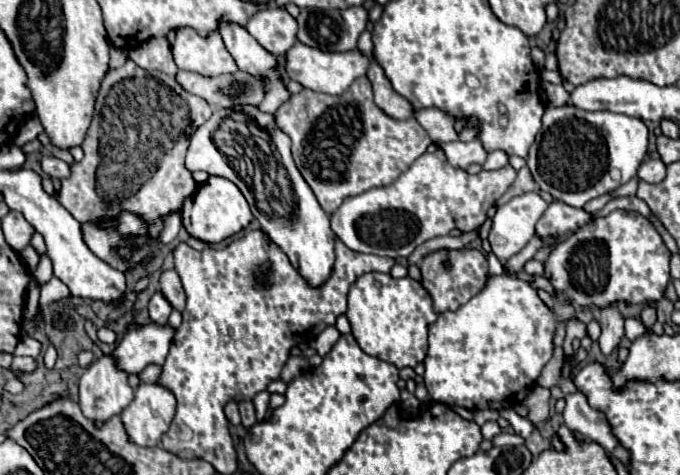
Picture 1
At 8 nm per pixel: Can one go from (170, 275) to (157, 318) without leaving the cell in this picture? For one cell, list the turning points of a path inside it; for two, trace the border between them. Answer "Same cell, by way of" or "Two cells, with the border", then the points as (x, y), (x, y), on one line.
Two cells, with the border (159, 291), (163, 294), (163, 297), (165, 297), (165, 299), (169, 301), (171, 307), (173, 307), (173, 310)

